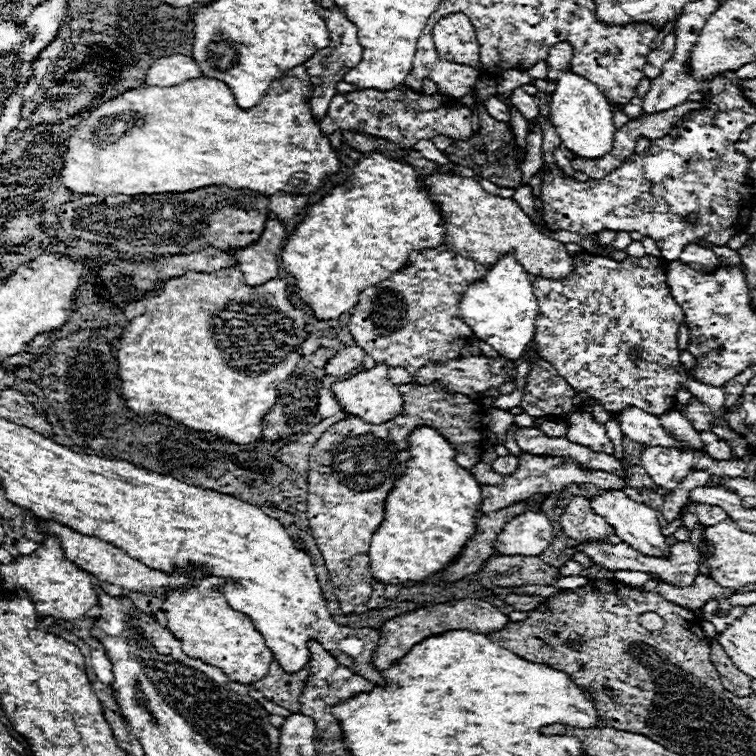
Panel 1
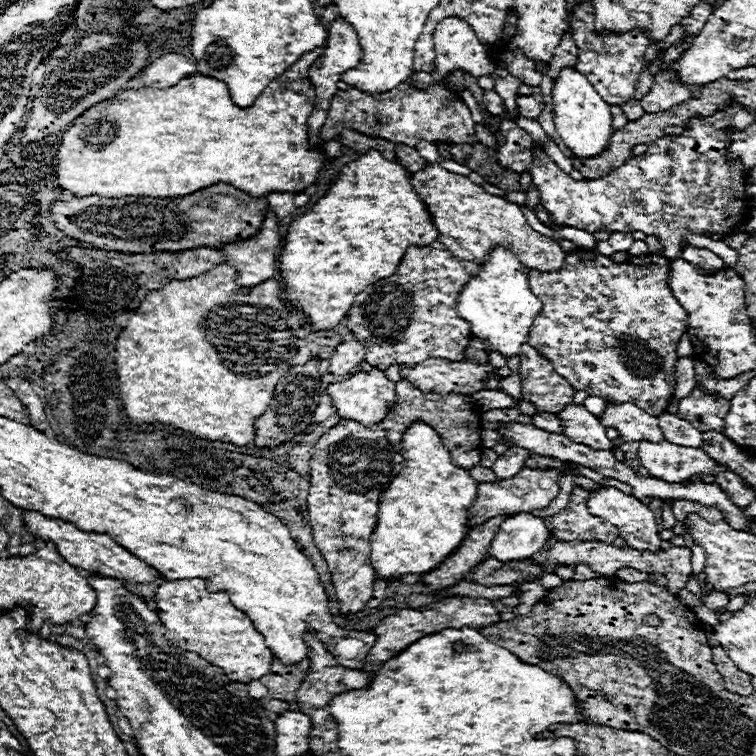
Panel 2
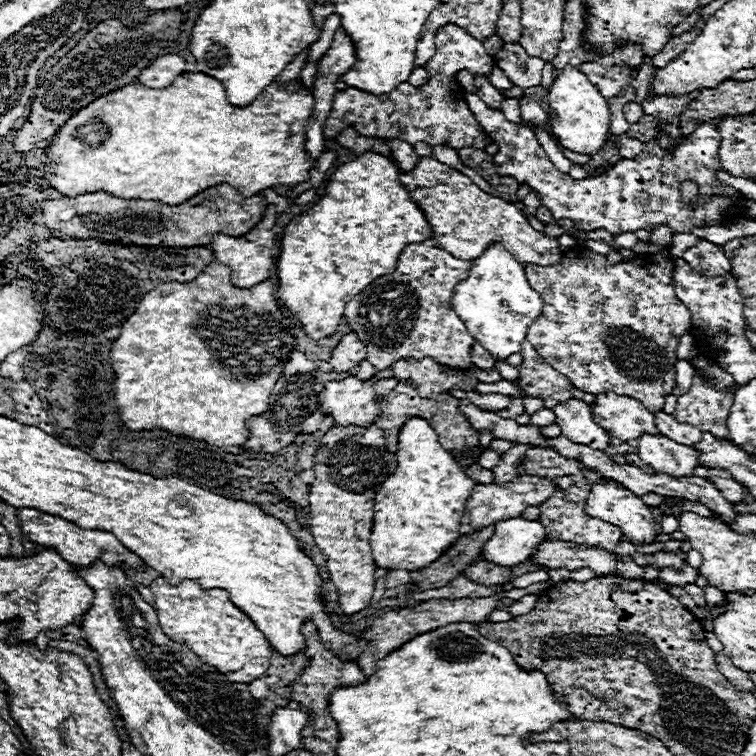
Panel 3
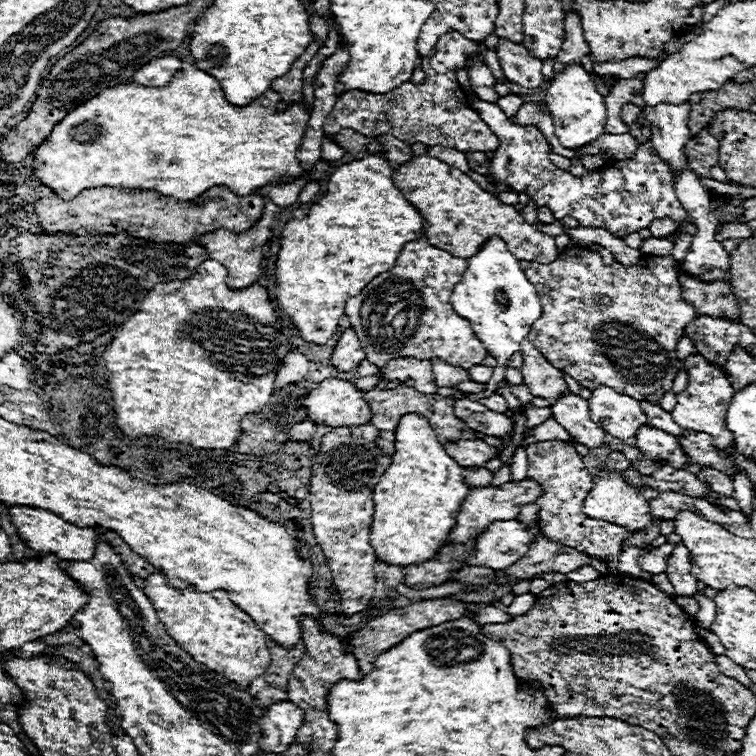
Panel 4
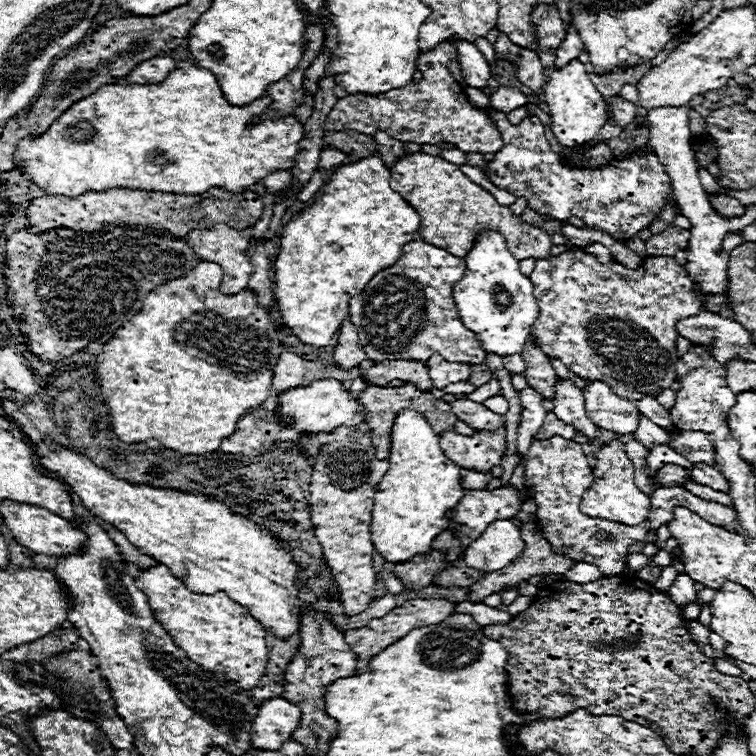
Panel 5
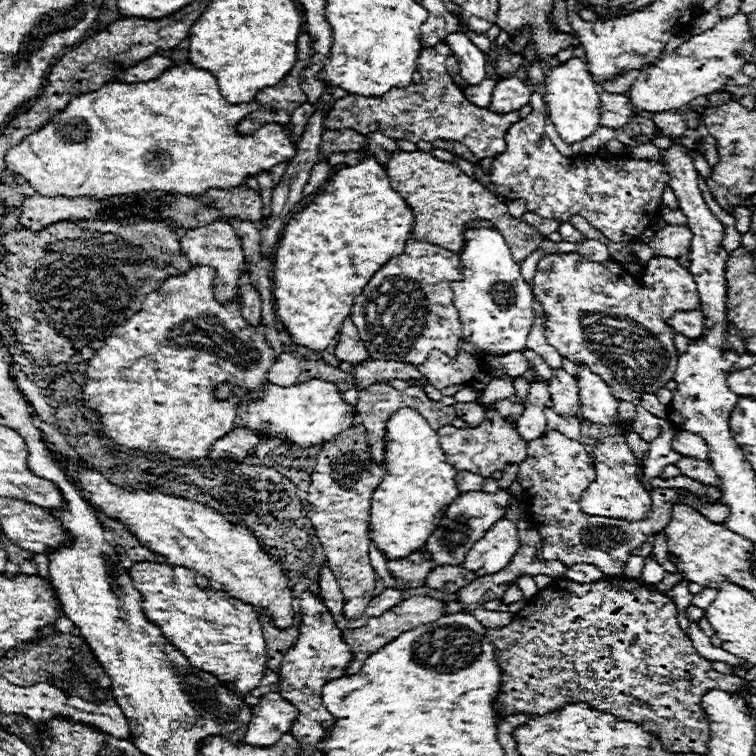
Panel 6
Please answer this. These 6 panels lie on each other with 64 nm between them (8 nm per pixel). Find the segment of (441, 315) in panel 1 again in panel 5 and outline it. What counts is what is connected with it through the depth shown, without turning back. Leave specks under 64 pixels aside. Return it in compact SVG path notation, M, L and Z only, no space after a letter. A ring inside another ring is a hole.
M412 240L402 248L402 256L390 266L378 272L370 284L350 300L350 322L358 330L358 338L362 348L368 352L368 358L374 362L382 360L418 360L426 362L432 352L440 352L450 362L464 362L464 364L482 364L486 358L486 350L474 340L474 334L460 322L458 310L452 300L452 288L458 280L462 280L466 270L464 258L452 256L442 248L426 244L422 240Z

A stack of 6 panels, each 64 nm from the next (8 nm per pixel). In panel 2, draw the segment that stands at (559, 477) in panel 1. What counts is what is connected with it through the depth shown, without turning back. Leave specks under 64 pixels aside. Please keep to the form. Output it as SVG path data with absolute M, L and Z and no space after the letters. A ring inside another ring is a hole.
M522 468L514 478L510 480L500 480L500 482L482 482L478 484L478 494L476 500L470 506L470 518L468 526L474 528L478 524L484 524L488 518L494 516L512 516L528 510L542 510L546 508L558 494L558 476L560 474L572 474L572 472L538 472L534 468ZM476 518L486 518L486 520L476 520Z

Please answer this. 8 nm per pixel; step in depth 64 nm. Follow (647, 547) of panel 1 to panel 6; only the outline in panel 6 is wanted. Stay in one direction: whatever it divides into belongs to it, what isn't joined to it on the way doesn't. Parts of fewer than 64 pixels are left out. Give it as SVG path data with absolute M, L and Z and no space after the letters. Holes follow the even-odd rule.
M604 436L594 446L594 468L596 480L582 492L580 508L590 516L604 516L604 518L626 518L626 520L642 520L646 512L652 508L650 492L644 490L642 480L638 478L638 464L628 448L624 436Z

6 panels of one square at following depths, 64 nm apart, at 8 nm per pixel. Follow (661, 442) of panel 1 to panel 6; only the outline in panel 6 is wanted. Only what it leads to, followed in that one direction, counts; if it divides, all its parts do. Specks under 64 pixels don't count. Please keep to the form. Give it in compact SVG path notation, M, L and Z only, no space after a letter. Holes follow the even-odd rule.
M578 366L578 388L580 388L580 408L586 420L596 424L616 424L618 400L612 396L610 386L588 366Z

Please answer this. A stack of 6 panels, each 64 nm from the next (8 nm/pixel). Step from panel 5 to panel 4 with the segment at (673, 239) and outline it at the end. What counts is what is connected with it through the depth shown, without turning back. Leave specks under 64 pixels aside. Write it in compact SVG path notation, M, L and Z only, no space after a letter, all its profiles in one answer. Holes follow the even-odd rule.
M678 232L670 234L668 238L648 238L648 240L644 240L640 252L642 254L652 254L652 256L670 256L670 252L674 248L674 242L676 242L674 236L678 236Z

